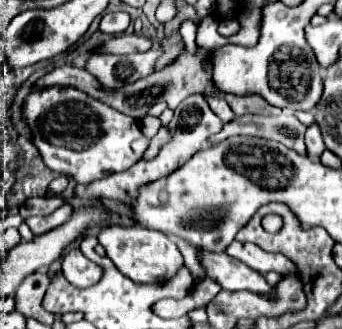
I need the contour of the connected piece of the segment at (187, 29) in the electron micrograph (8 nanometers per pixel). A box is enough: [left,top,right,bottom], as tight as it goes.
[180,22,196,54]

